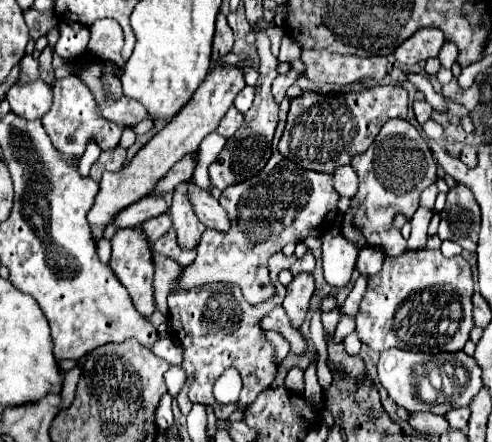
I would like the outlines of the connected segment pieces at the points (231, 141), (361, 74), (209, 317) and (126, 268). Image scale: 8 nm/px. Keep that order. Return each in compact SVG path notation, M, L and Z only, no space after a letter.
M260 30L256 34L256 52L258 52L258 60L260 60L260 68L258 68L260 78L256 82L254 104L244 114L242 128L238 128L238 132L232 138L228 138L224 150L216 156L216 160L210 164L210 170L208 170L212 186L216 186L220 190L224 190L230 184L238 184L242 180L248 180L250 176L260 172L266 166L266 160L272 154L272 136L274 136L274 130L276 130L276 124L278 124L278 104L274 102L274 98L270 94L270 84L278 76L278 72L276 72L278 60L270 52L270 40L264 34L264 30Z
M302 50L300 60L304 62L304 76L316 86L338 84L346 90L350 84L364 84L368 80L380 80L388 74L388 58L372 56L342 56L326 50Z
M282 252L274 254L268 260L270 278L276 286L276 296L270 302L250 306L240 288L234 288L232 284L210 284L210 290L188 290L188 292L176 292L168 296L168 312L170 312L170 330L174 338L180 342L184 348L184 360L182 368L188 376L188 380L194 380L194 384L188 390L190 402L202 402L214 408L216 418L226 420L236 406L234 404L218 404L212 396L212 384L216 378L230 366L234 366L240 376L242 376L242 392L240 392L240 402L242 404L252 404L256 396L270 388L276 376L276 364L272 362L270 354L270 342L266 340L260 320L266 316L274 306L282 304L286 288L278 282L278 272L290 268L296 262L296 256L284 256Z
M140 228L118 230L112 238L112 256L110 256L108 266L118 276L122 286L128 290L134 308L138 312L142 312L144 316L150 316L156 310L154 308L154 288L152 288L154 264L152 264L152 252L150 252L150 244L148 244L146 234Z

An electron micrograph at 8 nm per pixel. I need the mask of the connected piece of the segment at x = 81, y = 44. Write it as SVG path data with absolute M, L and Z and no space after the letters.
M62 22L60 24L60 40L56 44L56 52L64 58L64 60L70 60L74 56L80 54L80 50L86 50L88 46L88 40L90 40L90 30L88 26L84 24L68 24L68 22Z

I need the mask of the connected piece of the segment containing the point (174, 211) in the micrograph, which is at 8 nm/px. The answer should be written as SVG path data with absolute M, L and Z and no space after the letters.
M182 182L174 188L170 218L178 232L178 244L182 244L184 248L194 248L194 246L198 246L200 236L206 230L206 226L198 220L194 208L190 204L190 198L186 194L186 188L188 188L188 182Z

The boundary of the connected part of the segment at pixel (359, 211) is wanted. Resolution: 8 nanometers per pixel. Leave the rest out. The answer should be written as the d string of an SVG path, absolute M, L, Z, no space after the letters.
M390 120L376 136L372 150L350 160L358 172L358 192L342 218L340 234L356 248L380 248L384 256L398 256L406 250L406 240L392 224L396 214L414 214L424 188L436 182L436 160L428 142L408 120Z

